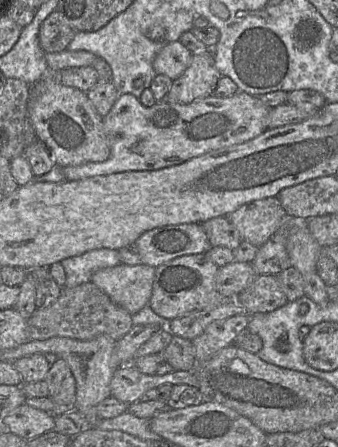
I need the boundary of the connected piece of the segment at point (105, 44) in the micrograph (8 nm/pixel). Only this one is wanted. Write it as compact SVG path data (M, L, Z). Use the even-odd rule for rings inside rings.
M116 17L107 25L95 32L76 32L69 43L68 51L88 51L97 58L107 62L112 71L112 83L119 94L132 94L139 98L142 91L149 88L151 81L157 75L152 62L156 54L164 48L163 41L152 41L146 37L140 28L133 27L132 34L128 32L128 23L124 20L117 27Z

